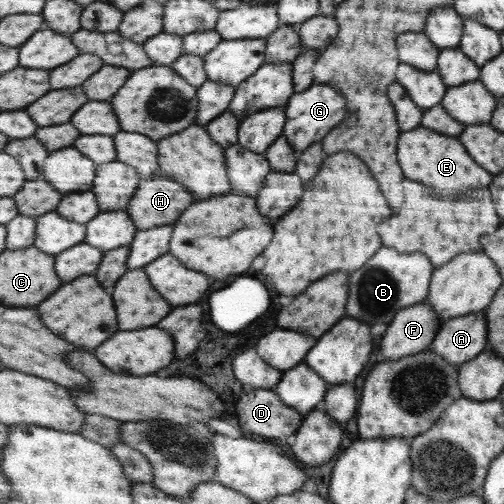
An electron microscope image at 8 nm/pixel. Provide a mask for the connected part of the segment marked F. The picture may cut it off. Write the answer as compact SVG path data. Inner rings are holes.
M425 299L425 304L416 304L404 309L391 320L386 332L380 337L382 360L400 360L428 350L434 342L438 328L438 314Z

